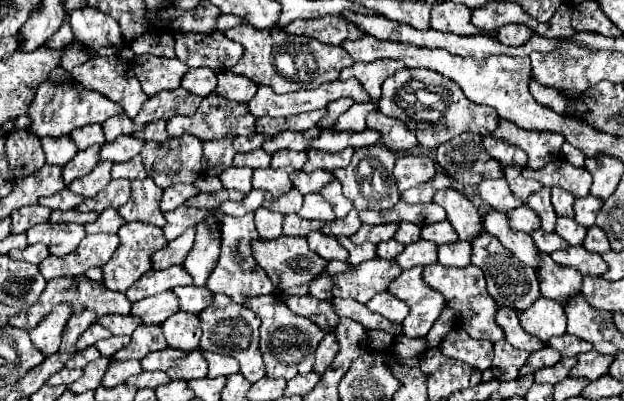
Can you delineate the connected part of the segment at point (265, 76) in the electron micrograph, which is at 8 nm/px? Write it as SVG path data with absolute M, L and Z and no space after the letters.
M244 23L236 29L224 31L224 35L232 41L238 41L244 47L244 55L234 65L236 75L244 75L256 85L268 85L276 93L290 93L290 91L302 91L302 89L316 89L322 83L336 81L338 73L344 67L350 67L354 61L346 53L346 49L336 45L322 45L320 41L314 41L312 37L302 35L290 35L282 29L254 29L252 25Z

